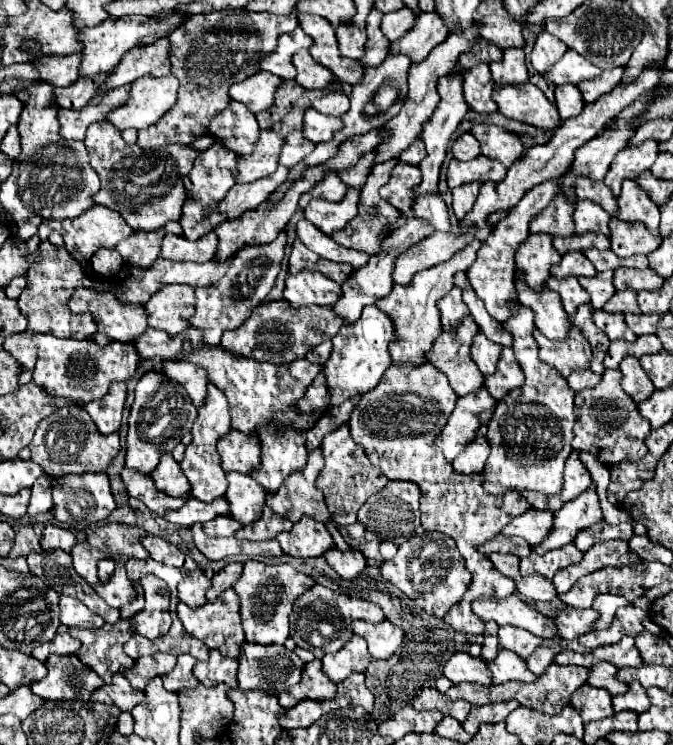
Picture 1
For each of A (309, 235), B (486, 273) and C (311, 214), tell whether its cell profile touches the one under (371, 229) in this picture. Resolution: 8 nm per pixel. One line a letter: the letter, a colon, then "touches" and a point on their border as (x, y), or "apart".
A: touches (343, 245)
B: apart
C: touches (352, 217)

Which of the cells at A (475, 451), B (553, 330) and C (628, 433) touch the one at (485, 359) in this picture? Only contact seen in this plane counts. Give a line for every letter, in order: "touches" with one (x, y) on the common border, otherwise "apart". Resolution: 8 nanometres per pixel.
A: apart
B: apart
C: apart

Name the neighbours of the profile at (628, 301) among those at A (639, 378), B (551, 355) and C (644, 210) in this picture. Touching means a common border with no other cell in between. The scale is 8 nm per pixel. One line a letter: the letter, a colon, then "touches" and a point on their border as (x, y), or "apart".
A: apart
B: apart
C: apart

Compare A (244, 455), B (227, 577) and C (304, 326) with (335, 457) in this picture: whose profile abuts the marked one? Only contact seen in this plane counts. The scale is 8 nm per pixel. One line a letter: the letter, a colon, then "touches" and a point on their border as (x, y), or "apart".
A: apart
B: apart
C: apart

